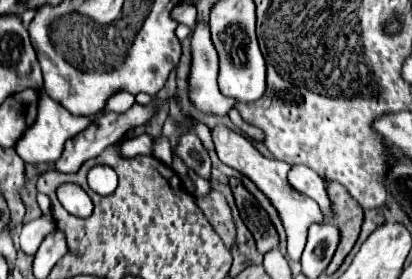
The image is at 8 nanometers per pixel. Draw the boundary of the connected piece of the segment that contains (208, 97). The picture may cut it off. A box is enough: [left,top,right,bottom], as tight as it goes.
[188,20,236,118]

